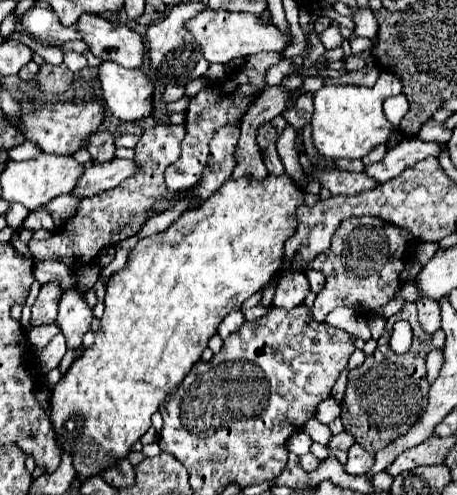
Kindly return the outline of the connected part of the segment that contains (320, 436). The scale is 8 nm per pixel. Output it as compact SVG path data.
M311 419L309 423L306 423L305 427L303 427L303 431L307 431L314 442L322 445L327 445L332 437L329 427L325 424L321 424L317 419Z

